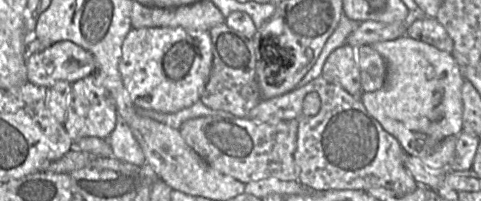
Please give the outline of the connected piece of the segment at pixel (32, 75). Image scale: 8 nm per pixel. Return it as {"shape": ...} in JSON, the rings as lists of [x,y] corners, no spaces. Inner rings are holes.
{"shape":[[[71,41],[56,42],[43,51],[26,56],[28,82],[42,88],[52,86],[58,81],[70,84],[95,72],[94,56]]]}

